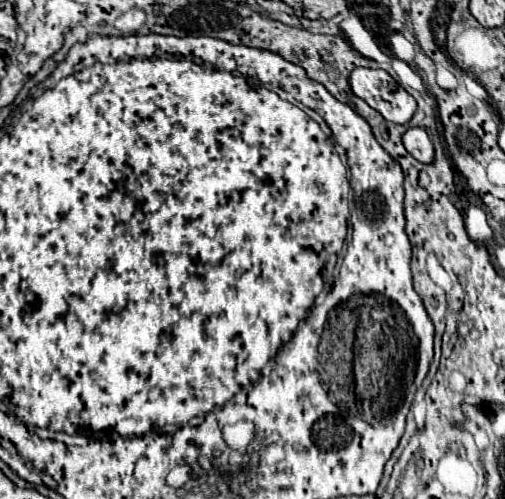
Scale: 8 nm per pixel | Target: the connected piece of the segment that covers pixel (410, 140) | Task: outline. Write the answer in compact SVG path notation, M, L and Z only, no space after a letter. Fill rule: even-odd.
M420 127L408 129L402 137L404 147L420 161L420 163L432 163L434 161L434 145L428 137L428 133Z

